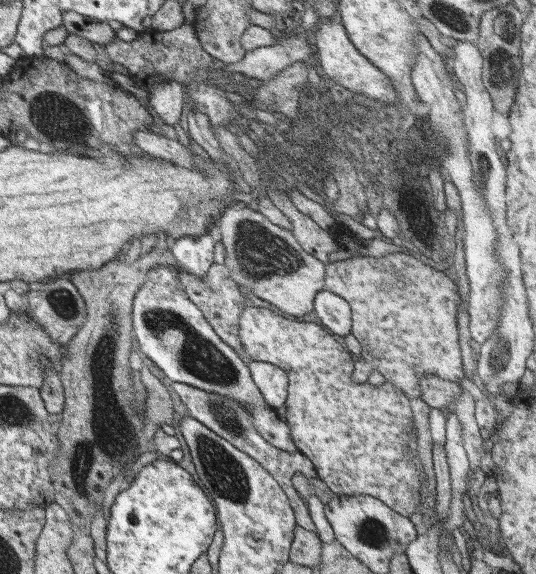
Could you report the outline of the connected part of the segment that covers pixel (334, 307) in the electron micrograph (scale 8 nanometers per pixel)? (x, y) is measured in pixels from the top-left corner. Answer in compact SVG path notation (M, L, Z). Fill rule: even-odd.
M318 291L314 298L314 312L326 331L346 336L352 326L350 305L330 291Z

